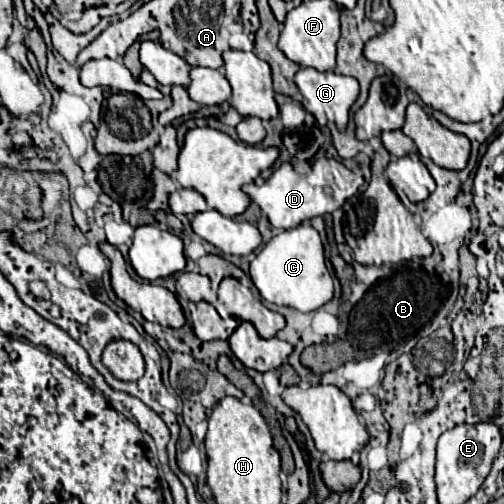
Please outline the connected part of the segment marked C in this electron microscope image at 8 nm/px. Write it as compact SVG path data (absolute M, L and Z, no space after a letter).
M307 223L295 229L287 229L275 235L267 245L263 245L263 249L251 261L249 275L261 297L279 307L291 307L301 313L311 313L333 299L333 279L325 265L321 237Z

